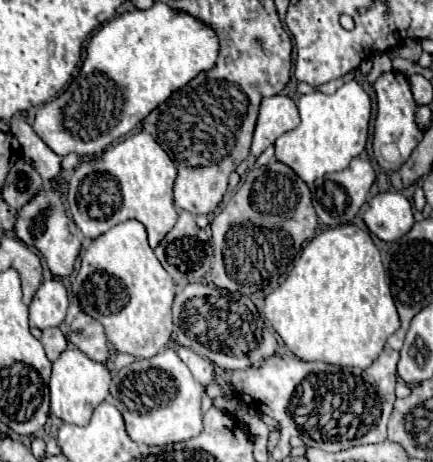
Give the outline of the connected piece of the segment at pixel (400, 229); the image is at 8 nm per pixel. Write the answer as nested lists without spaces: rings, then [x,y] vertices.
[[[400,192],[376,194],[362,216],[368,230],[384,242],[398,240],[414,224],[412,206]]]

